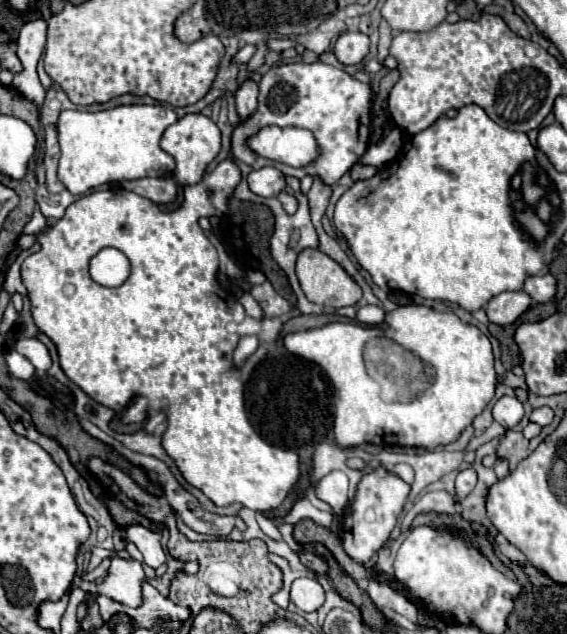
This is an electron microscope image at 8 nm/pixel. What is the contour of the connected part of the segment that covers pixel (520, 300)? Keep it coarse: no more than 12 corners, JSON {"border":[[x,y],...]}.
{"border":[[521,290],[487,302],[489,322],[513,324],[531,300]]}

